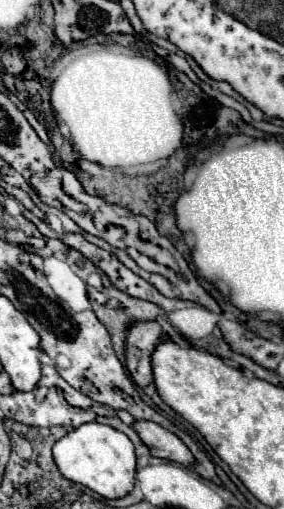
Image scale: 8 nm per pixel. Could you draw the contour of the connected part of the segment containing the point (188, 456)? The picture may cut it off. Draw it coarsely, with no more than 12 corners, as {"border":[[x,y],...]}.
{"border":[[135,420],[133,430],[153,456],[189,466],[193,454],[157,422]]}

